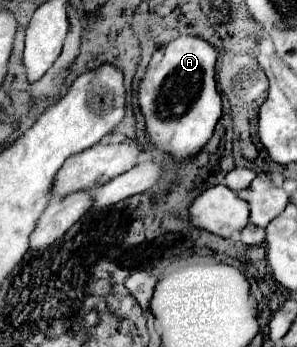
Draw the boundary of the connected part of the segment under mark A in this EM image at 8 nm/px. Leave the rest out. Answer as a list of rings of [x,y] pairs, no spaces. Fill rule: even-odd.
[[[180,35],[166,47],[156,49],[138,89],[138,105],[146,119],[148,137],[176,159],[196,155],[222,115],[222,101],[216,89],[218,51],[202,37]]]

